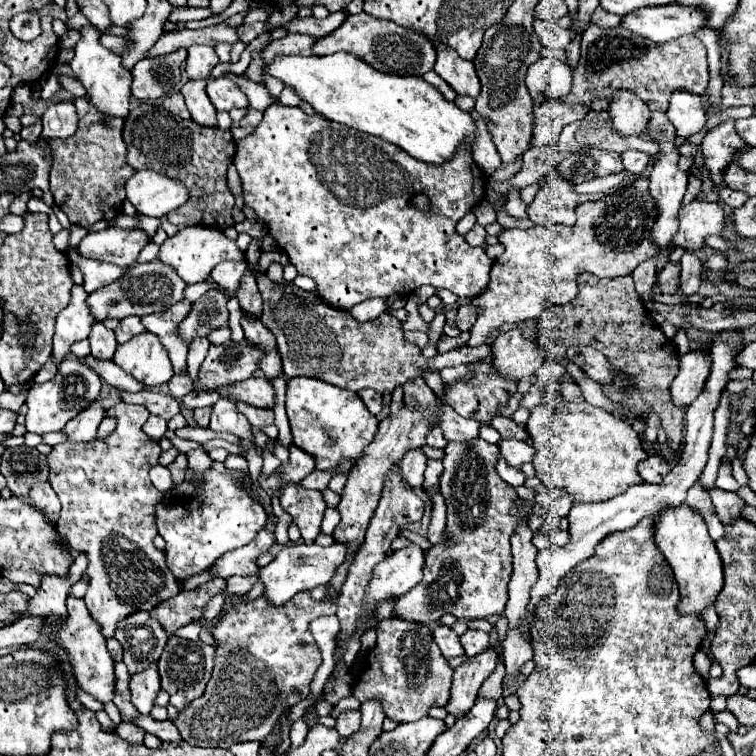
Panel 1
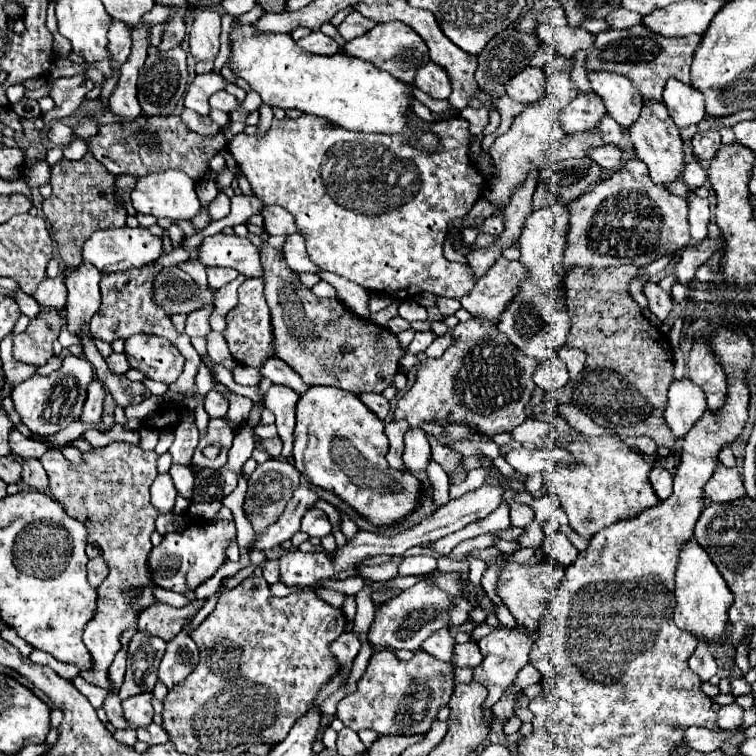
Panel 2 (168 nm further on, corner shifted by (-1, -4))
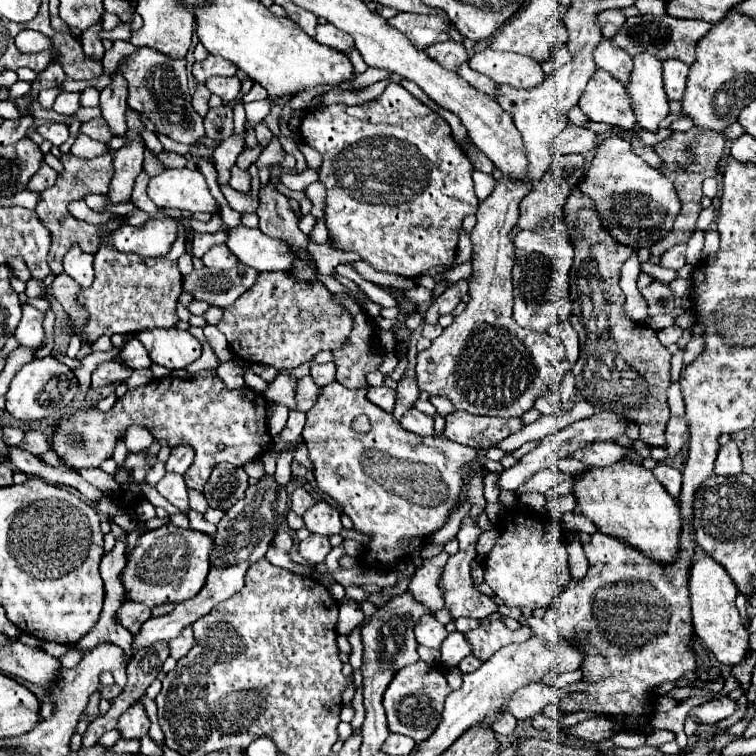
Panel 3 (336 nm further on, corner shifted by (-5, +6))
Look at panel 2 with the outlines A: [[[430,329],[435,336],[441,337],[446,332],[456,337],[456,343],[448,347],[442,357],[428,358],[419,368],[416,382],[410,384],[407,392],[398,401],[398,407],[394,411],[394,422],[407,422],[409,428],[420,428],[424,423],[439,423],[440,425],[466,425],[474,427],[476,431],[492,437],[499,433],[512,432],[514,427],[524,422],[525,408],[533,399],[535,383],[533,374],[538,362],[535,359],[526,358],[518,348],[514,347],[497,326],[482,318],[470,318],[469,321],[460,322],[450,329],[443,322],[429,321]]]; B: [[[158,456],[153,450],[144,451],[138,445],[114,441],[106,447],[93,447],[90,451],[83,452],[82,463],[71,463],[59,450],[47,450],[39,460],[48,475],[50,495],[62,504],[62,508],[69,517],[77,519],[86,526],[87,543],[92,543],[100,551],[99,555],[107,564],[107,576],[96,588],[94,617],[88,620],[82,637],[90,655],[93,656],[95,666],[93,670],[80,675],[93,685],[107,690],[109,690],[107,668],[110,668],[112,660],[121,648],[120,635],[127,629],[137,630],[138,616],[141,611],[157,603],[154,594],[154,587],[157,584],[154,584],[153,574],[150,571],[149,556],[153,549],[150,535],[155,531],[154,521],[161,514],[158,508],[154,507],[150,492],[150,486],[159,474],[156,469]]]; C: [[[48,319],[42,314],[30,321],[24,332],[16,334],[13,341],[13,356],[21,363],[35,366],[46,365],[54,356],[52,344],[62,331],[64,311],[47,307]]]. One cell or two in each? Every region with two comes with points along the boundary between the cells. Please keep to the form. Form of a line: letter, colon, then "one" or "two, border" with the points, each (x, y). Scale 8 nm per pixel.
A: one
B: one
C: one

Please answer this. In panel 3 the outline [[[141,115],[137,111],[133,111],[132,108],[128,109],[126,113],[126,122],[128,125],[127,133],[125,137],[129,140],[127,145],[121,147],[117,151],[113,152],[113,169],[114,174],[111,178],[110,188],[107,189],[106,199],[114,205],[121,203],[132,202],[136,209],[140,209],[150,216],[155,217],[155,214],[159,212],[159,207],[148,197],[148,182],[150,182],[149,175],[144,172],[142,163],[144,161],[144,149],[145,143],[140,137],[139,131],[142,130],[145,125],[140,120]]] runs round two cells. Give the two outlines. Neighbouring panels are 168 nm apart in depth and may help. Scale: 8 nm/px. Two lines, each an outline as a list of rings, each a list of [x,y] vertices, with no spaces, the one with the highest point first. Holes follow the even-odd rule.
[[[132,108],[126,113],[128,125],[125,137],[129,140],[127,145],[113,152],[114,174],[111,178],[110,188],[107,189],[106,199],[114,205],[127,203],[131,200],[134,189],[134,180],[142,173],[145,143],[139,131],[145,125],[140,120],[141,115]]]
[[[142,170],[142,173],[134,180],[134,189],[130,200],[136,209],[140,209],[154,218],[155,214],[159,212],[159,207],[148,197],[147,186],[148,182],[150,182],[149,179],[151,177]]]

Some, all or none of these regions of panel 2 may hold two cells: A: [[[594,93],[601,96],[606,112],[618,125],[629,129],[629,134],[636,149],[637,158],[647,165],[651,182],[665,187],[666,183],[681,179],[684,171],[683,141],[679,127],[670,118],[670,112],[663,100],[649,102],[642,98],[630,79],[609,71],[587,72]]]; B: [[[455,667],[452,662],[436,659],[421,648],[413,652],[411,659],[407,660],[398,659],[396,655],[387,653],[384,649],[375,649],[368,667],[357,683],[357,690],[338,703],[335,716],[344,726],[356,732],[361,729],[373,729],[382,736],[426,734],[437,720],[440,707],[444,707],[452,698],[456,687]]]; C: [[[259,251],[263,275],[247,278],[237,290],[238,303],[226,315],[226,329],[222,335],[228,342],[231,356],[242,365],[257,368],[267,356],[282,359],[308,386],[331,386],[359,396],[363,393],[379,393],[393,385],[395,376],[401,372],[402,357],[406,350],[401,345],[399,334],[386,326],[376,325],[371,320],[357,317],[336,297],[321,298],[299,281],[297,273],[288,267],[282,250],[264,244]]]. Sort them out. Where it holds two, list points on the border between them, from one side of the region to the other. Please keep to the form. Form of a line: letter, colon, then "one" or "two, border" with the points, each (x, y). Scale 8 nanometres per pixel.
A: two, border (643, 98), (639, 117), (628, 128)
B: one
C: two, border (261, 277), (263, 294), (269, 311), (274, 355)

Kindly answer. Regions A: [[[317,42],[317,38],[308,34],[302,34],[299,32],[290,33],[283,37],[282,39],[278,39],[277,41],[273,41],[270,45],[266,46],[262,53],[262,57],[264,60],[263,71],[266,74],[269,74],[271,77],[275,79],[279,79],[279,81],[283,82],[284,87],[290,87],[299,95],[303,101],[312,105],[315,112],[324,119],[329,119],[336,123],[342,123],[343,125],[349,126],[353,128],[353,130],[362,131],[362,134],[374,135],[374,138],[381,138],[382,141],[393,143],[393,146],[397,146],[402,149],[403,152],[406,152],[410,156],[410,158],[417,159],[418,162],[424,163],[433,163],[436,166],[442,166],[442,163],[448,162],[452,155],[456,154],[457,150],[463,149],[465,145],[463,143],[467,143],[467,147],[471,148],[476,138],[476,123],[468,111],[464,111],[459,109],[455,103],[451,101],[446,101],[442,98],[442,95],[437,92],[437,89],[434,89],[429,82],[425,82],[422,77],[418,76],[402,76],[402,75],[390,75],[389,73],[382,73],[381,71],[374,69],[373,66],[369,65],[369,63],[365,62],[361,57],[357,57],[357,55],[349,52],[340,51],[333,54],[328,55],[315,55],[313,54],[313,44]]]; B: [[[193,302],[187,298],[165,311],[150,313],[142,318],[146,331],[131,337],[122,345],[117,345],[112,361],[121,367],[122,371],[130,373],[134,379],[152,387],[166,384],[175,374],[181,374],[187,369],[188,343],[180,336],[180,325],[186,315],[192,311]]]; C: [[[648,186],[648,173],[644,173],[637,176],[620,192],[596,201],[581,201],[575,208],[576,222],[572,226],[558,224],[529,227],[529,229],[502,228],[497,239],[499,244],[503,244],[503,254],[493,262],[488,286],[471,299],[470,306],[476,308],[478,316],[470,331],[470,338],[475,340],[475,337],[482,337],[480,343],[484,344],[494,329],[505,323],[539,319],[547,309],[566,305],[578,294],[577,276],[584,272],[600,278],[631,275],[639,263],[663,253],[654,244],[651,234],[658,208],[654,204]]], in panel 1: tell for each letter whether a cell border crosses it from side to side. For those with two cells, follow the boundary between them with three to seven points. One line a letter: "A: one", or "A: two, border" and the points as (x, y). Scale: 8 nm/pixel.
A: two, border (313, 54), (276, 55), (264, 66)
B: two, border (146, 331), (150, 330), (169, 353), (172, 369), (176, 373)
C: one

